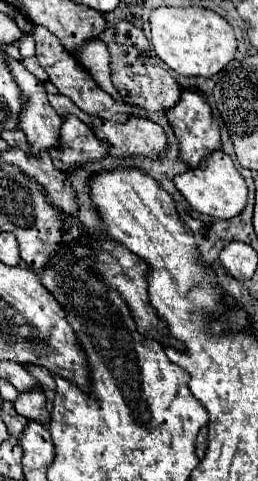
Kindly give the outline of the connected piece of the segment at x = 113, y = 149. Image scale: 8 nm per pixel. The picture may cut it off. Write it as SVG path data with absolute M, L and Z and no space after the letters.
M130 115L126 121L106 121L92 117L92 131L108 145L108 153L116 157L148 155L156 157L166 149L162 127L146 117Z

